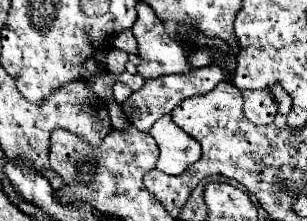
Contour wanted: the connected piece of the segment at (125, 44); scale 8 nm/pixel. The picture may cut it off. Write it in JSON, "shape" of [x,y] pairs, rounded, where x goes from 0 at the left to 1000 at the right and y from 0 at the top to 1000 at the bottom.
{"shape":[[[404,136],[384,163],[371,163],[358,181],[358,213],[391,217],[391,226],[404,226],[417,244],[443,244],[443,172],[430,154],[430,136]]]}

